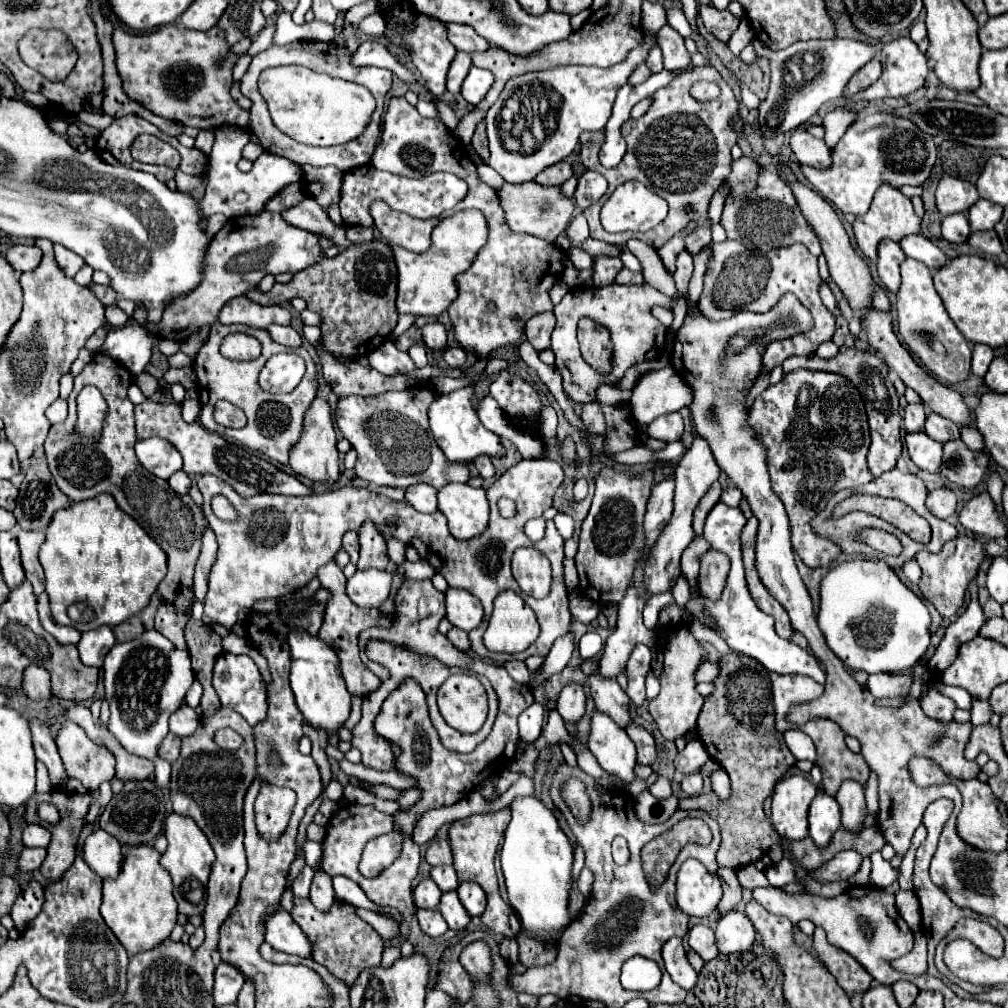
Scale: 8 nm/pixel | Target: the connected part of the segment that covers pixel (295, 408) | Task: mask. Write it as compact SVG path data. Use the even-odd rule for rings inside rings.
M215 322L211 326L211 334L209 334L209 340L205 342L205 346L199 350L199 358L201 358L201 364L205 368L205 394L199 396L199 402L201 402L201 414L199 414L199 420L201 424L223 436L223 438L235 438L239 440L241 444L249 446L251 450L261 450L263 454L275 458L277 462L281 464L287 464L289 460L289 450L291 446L299 440L301 436L301 430L303 430L303 416L311 404L311 400L317 396L317 366L311 358L311 354L305 350L305 348L299 348L299 350L293 350L293 348L287 348L287 346L281 346L277 344L267 330L255 330L255 328L241 325L225 325L221 322ZM231 332L245 332L245 334L253 334L255 338L259 338L263 342L263 354L253 360L253 362L235 362L235 360L227 360L221 356L219 352L219 346L223 342L223 338ZM285 350L291 350L291 352L297 352L303 360L305 360L305 366L307 366L307 372L303 376L303 380L299 382L299 386L291 392L291 394L269 394L265 392L259 382L257 382L257 376L259 376L259 370L263 368L263 362L269 360L269 356L277 354L277 352L285 352ZM217 400L227 400L239 408L243 408L243 412L247 414L247 426L241 428L241 430L229 430L229 428L223 428L215 422L213 418L213 406Z

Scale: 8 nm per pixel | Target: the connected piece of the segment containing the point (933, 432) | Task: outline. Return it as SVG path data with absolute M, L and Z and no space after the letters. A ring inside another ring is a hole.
M929 414L925 422L925 434L929 434L937 442L949 442L959 438L959 426L939 414Z

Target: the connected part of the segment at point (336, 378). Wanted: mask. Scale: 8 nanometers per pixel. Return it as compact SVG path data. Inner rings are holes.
M319 340L317 348L315 348L317 356L319 356L319 364L321 364L321 372L325 382L331 386L331 390L335 392L335 396L345 398L345 396L373 396L373 394L381 394L387 390L405 390L405 388L413 388L415 380L411 376L383 376L373 368L361 366L357 360L353 364L353 360L337 360L333 358L325 346L323 340Z

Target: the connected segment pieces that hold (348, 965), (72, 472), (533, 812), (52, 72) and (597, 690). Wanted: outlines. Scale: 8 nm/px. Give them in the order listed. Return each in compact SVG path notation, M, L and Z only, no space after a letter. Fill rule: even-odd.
M295 896L291 916L311 940L313 960L323 964L335 978L341 978L341 982L345 982L347 986L351 986L365 968L381 964L383 938L373 930L373 926L369 926L355 914L355 908L351 904L335 902L329 912L321 912L313 908L311 900Z
M95 354L93 360L83 368L79 376L75 376L75 386L69 396L69 416L63 424L53 424L49 430L49 436L45 440L45 452L49 460L51 474L63 494L69 496L69 500L79 502L93 498L101 492L107 492L115 498L117 506L133 516L133 520L165 550L169 560L169 572L159 584L159 598L161 604L157 608L155 616L155 630L161 632L165 638L169 638L177 648L185 648L185 624L191 618L191 606L195 602L193 598L193 568L197 562L197 556L201 552L201 532L209 526L203 518L203 510L193 504L191 496L177 494L169 488L167 480L157 478L155 474L147 472L135 452L133 446L137 442L135 438L135 422L133 422L133 402L127 398L127 388L131 386L131 372L111 360L109 356ZM87 384L93 384L101 390L109 404L109 412L105 418L103 434L99 442L91 438L71 438L71 430L77 420L77 408L75 398Z
M515 798L511 802L511 812L513 812L513 818L511 818L511 822L505 830L505 840L503 840L503 846L501 846L501 868L503 868L503 874L505 874L509 904L517 912L523 932L527 932L531 938L537 938L541 942L549 942L545 938L553 936L557 932L557 938L553 942L549 942L549 944L555 944L559 940L561 932L571 922L569 892L571 892L571 886L573 886L573 878L571 878L573 846L571 846L569 838L563 834L563 830L559 828L559 822L557 822L553 810L549 810L541 800L537 800L537 798Z
M29 30L17 46L21 60L51 82L67 78L77 62L77 50L61 30Z
M591 674L589 690L597 710L609 716L619 728L627 728L633 722L629 714L629 696L615 680L603 680L599 674Z

